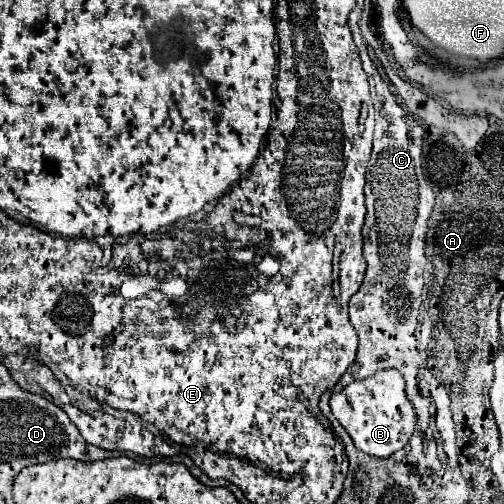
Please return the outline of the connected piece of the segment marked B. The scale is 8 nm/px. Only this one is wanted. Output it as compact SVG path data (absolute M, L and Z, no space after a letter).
M396 369L378 371L364 381L350 383L340 393L330 397L330 409L352 437L356 449L374 457L390 457L394 451L402 449L416 425L414 409L404 393L404 379Z

